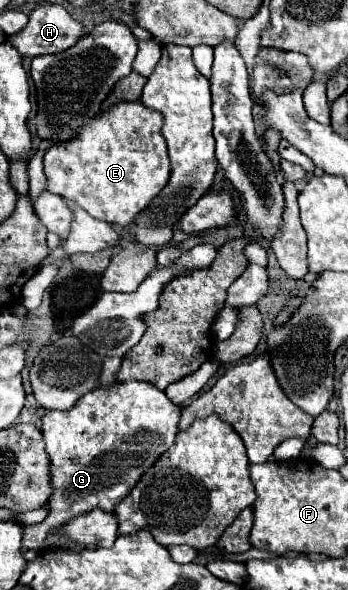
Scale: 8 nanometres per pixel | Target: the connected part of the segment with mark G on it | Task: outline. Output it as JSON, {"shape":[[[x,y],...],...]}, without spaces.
{"shape":[[[126,381],[114,383],[112,387],[98,387],[86,393],[76,405],[68,411],[48,411],[42,419],[42,435],[46,443],[46,453],[50,459],[50,481],[52,495],[48,499],[48,517],[32,527],[24,529],[22,547],[38,551],[44,537],[68,521],[90,513],[92,509],[102,509],[110,513],[114,505],[136,485],[142,473],[174,443],[178,433],[182,407],[172,403],[164,391],[152,383],[144,381]]]}

